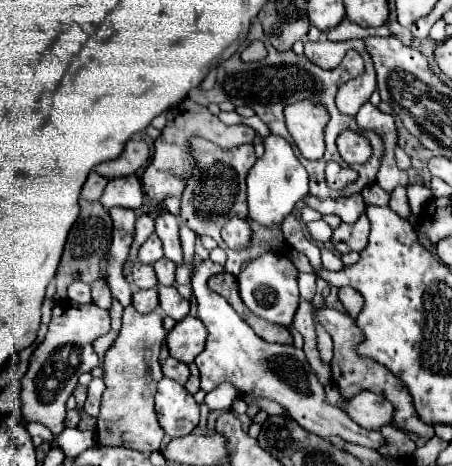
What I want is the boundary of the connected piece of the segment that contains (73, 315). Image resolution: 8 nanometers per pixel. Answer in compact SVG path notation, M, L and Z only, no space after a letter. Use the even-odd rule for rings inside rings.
M72 301L54 305L46 339L34 349L28 371L22 377L22 415L26 421L46 425L56 437L64 431L66 399L72 395L78 377L100 363L92 341L108 331L110 313L96 305L76 305Z

